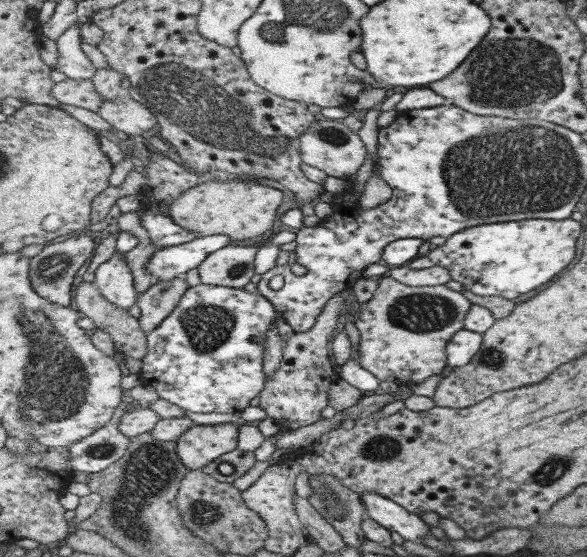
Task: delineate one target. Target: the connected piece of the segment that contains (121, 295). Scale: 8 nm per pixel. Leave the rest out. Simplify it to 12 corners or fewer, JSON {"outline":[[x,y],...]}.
{"outline":[[126,252],[101,264],[95,283],[118,308],[138,305]]}

